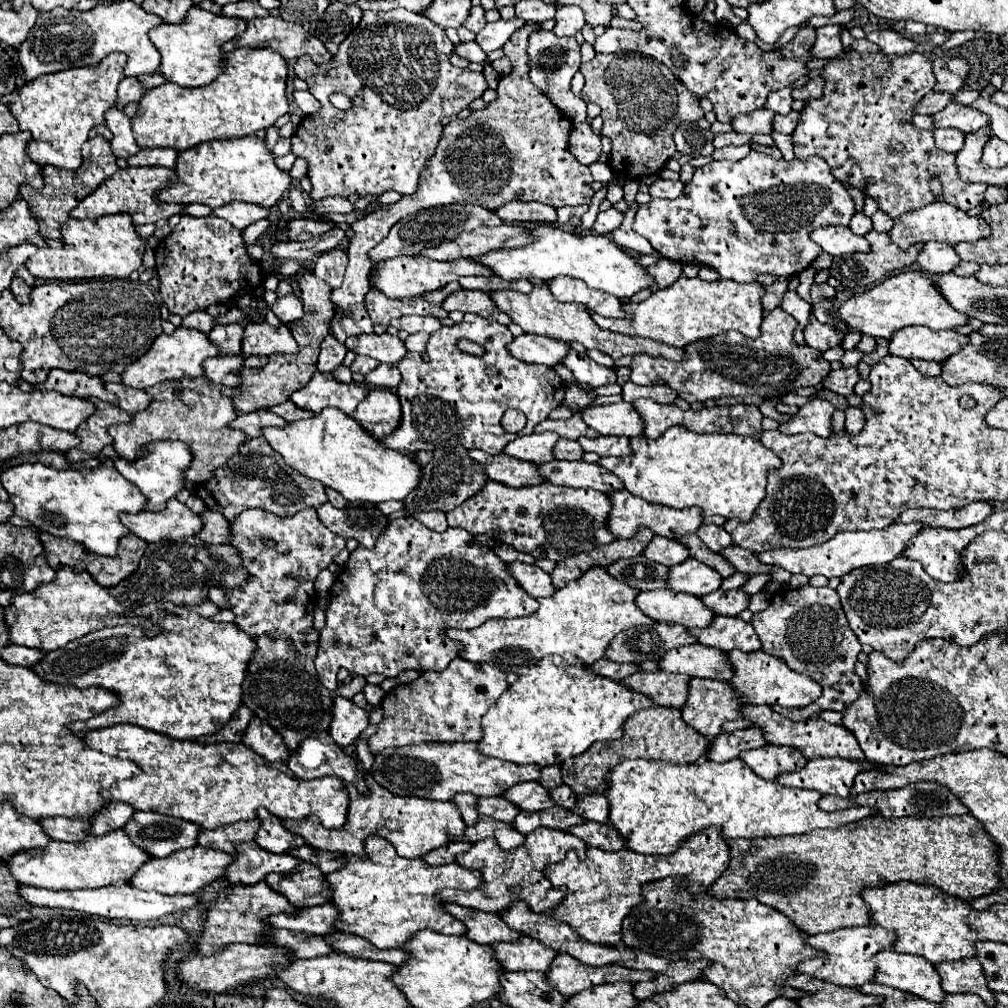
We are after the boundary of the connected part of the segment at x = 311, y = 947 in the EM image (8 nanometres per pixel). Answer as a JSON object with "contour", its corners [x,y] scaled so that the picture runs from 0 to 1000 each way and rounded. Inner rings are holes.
{"contour":[[[272,922],[272,938],[286,939],[292,943],[294,949],[300,951],[312,951],[319,947],[327,947],[331,941],[327,941],[327,936],[321,932],[321,928],[312,926],[292,926],[284,922]]]}

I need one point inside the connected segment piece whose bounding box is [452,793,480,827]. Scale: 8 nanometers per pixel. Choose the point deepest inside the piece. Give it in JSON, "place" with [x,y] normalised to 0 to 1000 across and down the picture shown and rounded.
{"place":[462,795]}

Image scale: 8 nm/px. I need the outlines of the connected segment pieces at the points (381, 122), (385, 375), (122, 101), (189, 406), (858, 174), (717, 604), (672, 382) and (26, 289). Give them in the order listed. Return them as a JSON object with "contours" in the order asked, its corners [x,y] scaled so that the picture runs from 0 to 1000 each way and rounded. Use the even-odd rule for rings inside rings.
{"contours":[[[[391,9],[387,13],[361,13],[355,29],[337,43],[327,63],[313,64],[308,57],[298,57],[294,61],[294,74],[306,82],[306,90],[319,102],[315,112],[300,118],[290,136],[290,152],[306,160],[310,199],[329,193],[347,195],[349,191],[377,193],[381,189],[395,189],[407,193],[415,189],[417,172],[431,156],[435,140],[438,138],[438,118],[454,114],[484,88],[478,70],[452,68],[446,63],[448,51],[450,43],[442,37],[438,27],[431,25],[421,15]],[[331,92],[345,94],[349,106],[345,110],[329,106],[327,94]]],[[[375,362],[371,368],[363,372],[363,380],[367,384],[377,384],[377,386],[391,386],[397,380],[397,370],[393,362]]],[[[125,76],[117,86],[117,104],[115,106],[123,108],[127,102],[139,100],[143,92],[145,92],[145,88],[141,82],[137,82],[135,76]]],[[[202,374],[198,376],[179,376],[179,378],[163,378],[147,386],[151,392],[151,400],[133,412],[131,420],[111,422],[109,432],[113,434],[113,445],[123,455],[137,453],[143,441],[151,438],[183,438],[188,441],[192,449],[190,463],[185,467],[187,477],[190,479],[204,479],[212,475],[212,467],[222,463],[232,451],[236,451],[238,441],[246,438],[242,430],[236,426],[226,424],[228,418],[236,414],[232,404],[232,394],[236,394],[238,386],[230,386],[224,382],[214,382]]],[[[843,51],[843,53],[837,53],[833,59],[827,59],[825,63],[821,63],[817,66],[817,72],[815,76],[819,78],[819,88],[817,88],[817,94],[813,98],[808,98],[808,100],[802,100],[800,106],[796,108],[794,112],[794,120],[792,120],[792,126],[788,128],[788,152],[792,158],[800,158],[804,154],[812,154],[815,156],[823,168],[825,168],[825,174],[833,180],[833,182],[841,182],[845,186],[851,186],[853,189],[857,189],[861,195],[865,195],[869,201],[871,201],[871,207],[881,211],[885,217],[893,217],[897,211],[901,209],[907,209],[907,207],[915,207],[917,203],[923,203],[927,199],[935,199],[935,201],[940,201],[940,203],[946,203],[950,205],[952,209],[962,209],[966,207],[968,203],[972,203],[976,199],[976,189],[978,189],[978,184],[962,184],[962,182],[956,182],[952,176],[950,176],[950,170],[948,170],[948,164],[946,164],[946,152],[938,152],[938,150],[933,150],[929,144],[927,144],[927,136],[925,136],[925,130],[917,130],[917,128],[911,128],[905,124],[905,116],[909,114],[907,112],[907,104],[911,100],[915,100],[915,96],[919,92],[923,92],[927,88],[927,74],[925,74],[925,63],[915,55],[915,53],[901,53],[901,55],[889,55],[889,57],[879,57],[877,53],[849,53],[849,51]],[[931,176],[933,182],[935,182],[935,191],[933,193],[927,193],[925,188],[923,188],[923,180]]],[[[736,582],[726,586],[708,586],[696,592],[698,600],[706,604],[710,610],[734,610],[744,600],[744,588],[740,588]]],[[[770,305],[758,313],[756,332],[752,336],[742,336],[732,328],[724,328],[700,338],[690,338],[681,344],[681,358],[677,360],[633,352],[625,362],[625,378],[631,382],[649,382],[651,374],[657,374],[661,382],[683,400],[716,392],[754,392],[758,396],[774,396],[796,384],[813,382],[825,368],[823,360],[815,354],[815,348],[788,338],[788,326],[790,316]]],[[[14,277],[10,285],[12,285],[10,289],[14,291],[14,295],[16,295],[18,301],[22,301],[22,303],[28,303],[30,301],[30,291],[32,291],[32,285],[30,283],[26,283],[22,277]]]]}

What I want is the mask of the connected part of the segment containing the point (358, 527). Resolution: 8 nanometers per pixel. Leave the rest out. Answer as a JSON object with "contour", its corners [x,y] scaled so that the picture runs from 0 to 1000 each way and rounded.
{"contour":[[[347,497],[341,505],[333,505],[329,499],[321,499],[315,503],[315,513],[327,527],[343,535],[351,533],[365,545],[373,541],[375,533],[387,519],[385,511],[381,511],[371,499],[361,497]]]}

